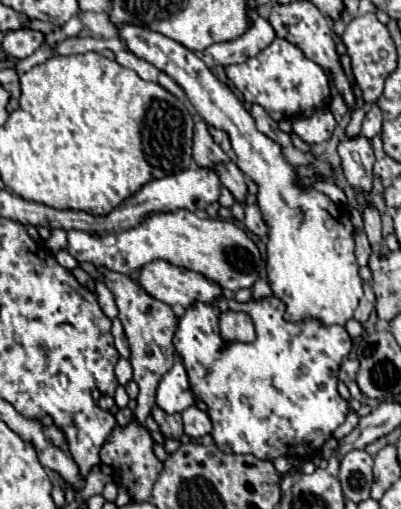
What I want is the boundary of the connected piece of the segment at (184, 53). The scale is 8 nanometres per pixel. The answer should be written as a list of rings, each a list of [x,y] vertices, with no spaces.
[[[123,24],[117,30],[121,42],[137,58],[147,60],[185,90],[189,102],[207,124],[229,134],[231,146],[237,154],[235,164],[257,182],[257,204],[265,220],[269,220],[267,276],[273,294],[287,306],[285,320],[317,316],[319,320],[325,320],[325,324],[345,326],[345,322],[353,318],[363,292],[361,278],[357,274],[359,264],[353,254],[353,224],[345,218],[345,212],[339,210],[325,194],[297,188],[297,174],[283,158],[281,146],[255,128],[253,116],[237,100],[237,96],[215,78],[195,52],[159,32],[135,24]]]

